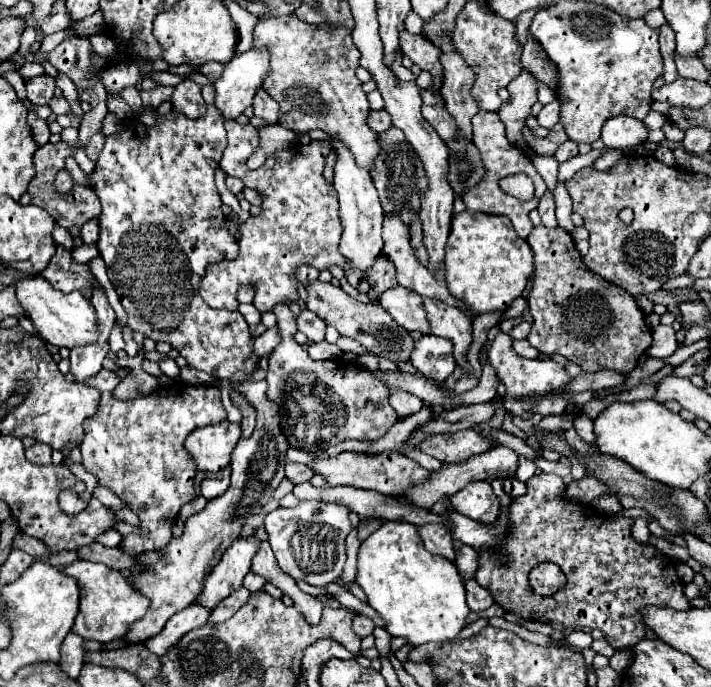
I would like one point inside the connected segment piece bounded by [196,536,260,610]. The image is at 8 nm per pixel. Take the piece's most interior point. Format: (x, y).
(228, 575)

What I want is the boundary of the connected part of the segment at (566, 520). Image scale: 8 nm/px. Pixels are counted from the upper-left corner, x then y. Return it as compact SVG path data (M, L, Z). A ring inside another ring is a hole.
M536 474L528 482L528 492L514 498L510 504L508 536L506 540L490 550L478 550L478 572L476 582L486 588L494 602L498 602L506 612L516 614L524 620L538 620L544 624L558 622L564 628L598 628L606 634L612 648L632 648L645 638L656 640L656 634L644 624L642 608L648 606L670 606L676 610L690 610L690 600L684 596L684 584L676 572L676 562L662 554L654 544L640 544L632 538L634 518L620 514L600 514L586 504L574 504L564 496L564 482L556 474ZM538 562L554 562L562 568L568 578L564 590L554 596L536 596L528 586L528 570Z

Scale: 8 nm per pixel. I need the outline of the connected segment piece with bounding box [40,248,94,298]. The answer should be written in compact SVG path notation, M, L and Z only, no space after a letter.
M56 248L56 254L52 256L48 268L40 276L46 278L56 290L64 290L64 292L78 290L86 298L90 298L92 294L94 276L88 264L76 264L68 250Z

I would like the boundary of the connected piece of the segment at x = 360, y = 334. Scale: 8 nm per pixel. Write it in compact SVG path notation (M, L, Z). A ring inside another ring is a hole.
M320 280L316 282L310 282L306 286L306 292L308 292L308 302L306 302L306 308L312 310L314 314L318 314L326 324L332 324L340 336L348 336L348 338L354 338L356 342L360 342L370 354L374 356L382 356L382 358L388 358L388 360L394 360L394 362L408 362L404 360L412 348L386 348L382 342L388 342L392 340L390 338L390 330L394 330L398 324L394 322L394 318L378 304L378 302L358 302L354 298L350 298L342 288L336 288L332 284L324 284ZM382 332L382 334L380 334ZM388 334L388 336L386 336Z

